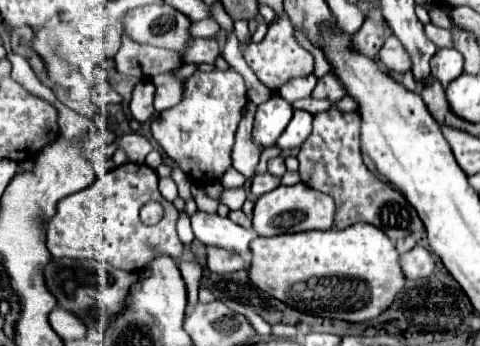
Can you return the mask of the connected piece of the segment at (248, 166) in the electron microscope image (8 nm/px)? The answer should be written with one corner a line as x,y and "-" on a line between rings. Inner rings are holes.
249,103
245,109
245,115
239,123
237,135
235,135
235,145
233,145
233,167
243,173
245,177
251,177
255,171
255,165
259,163
261,153
265,147
259,147
253,141
251,129
253,129
253,115
255,115
255,105

